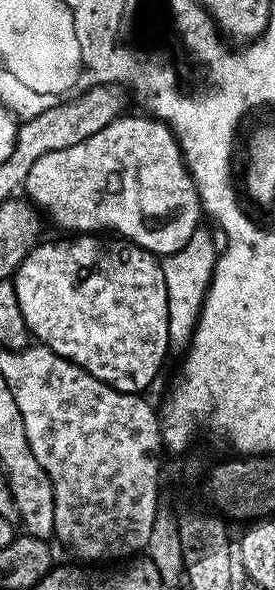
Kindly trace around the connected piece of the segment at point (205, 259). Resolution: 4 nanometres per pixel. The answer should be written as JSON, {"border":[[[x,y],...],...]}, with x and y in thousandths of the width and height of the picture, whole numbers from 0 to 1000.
{"border":[[[731,383],[658,417],[658,424],[633,427],[625,434],[589,436],[593,463],[600,464],[600,492],[607,493],[607,544],[615,546],[611,585],[625,592],[676,592],[695,580],[695,569],[709,564],[709,554],[724,544],[724,531],[738,525],[738,508],[753,503],[753,486],[767,481],[782,442],[789,439],[789,419],[782,407],[753,383]]]}

